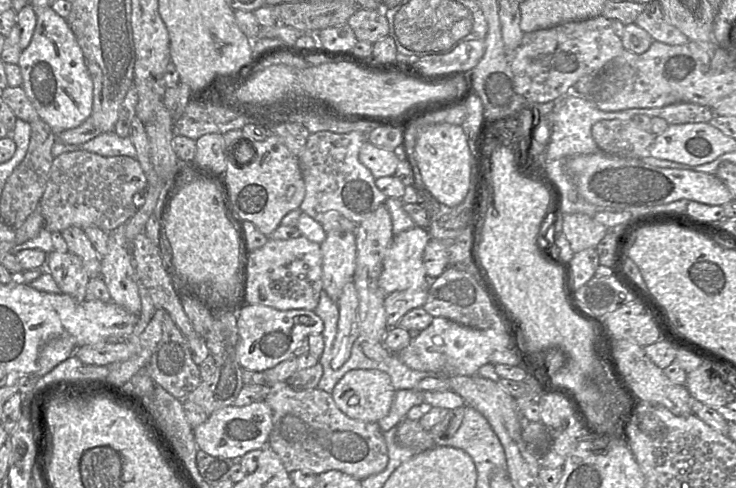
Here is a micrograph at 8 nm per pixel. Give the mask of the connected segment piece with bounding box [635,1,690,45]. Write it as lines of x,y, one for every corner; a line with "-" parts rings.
656,1
646,4
645,10
638,15
635,24
647,31
655,41
668,45
684,45
690,42
687,36
665,20

